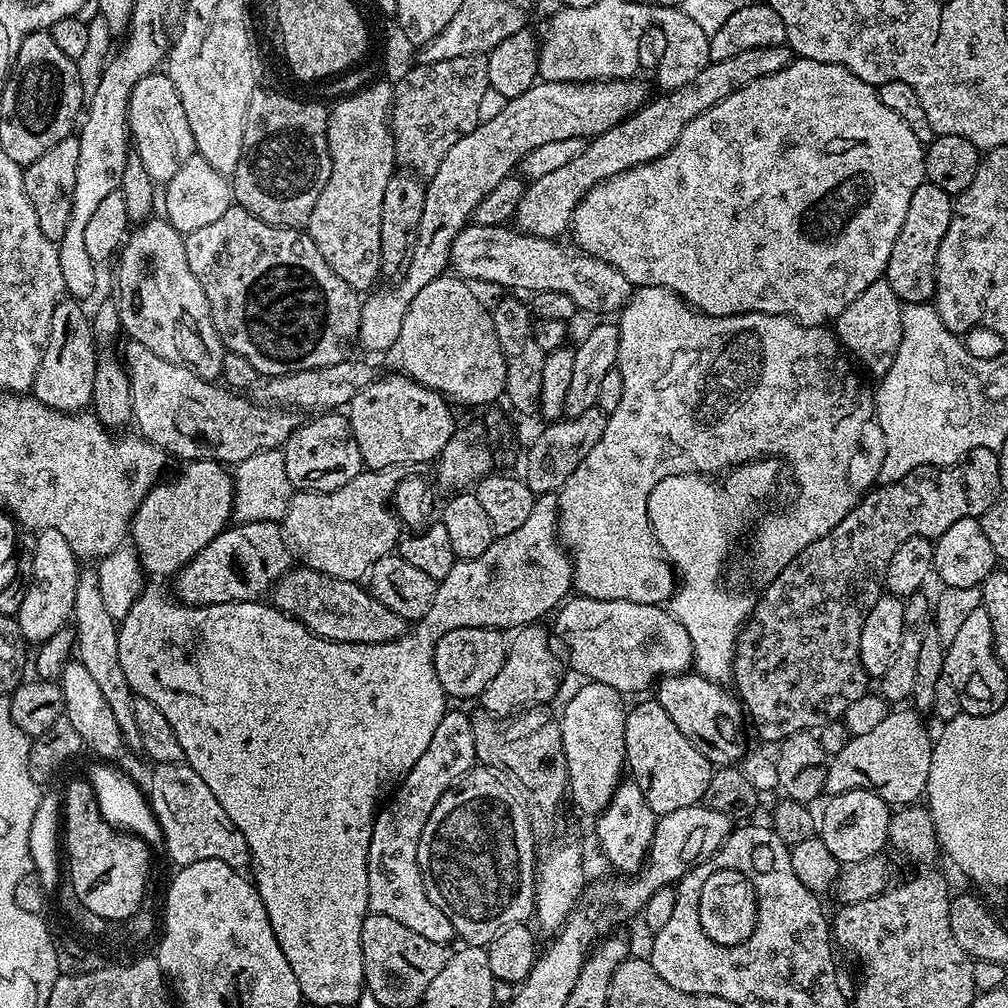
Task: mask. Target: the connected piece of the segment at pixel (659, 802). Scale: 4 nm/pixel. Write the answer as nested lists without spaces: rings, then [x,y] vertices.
[[[654,698],[644,699],[648,700],[634,705],[633,708],[631,705],[627,709],[625,718],[626,768],[629,773],[632,771],[631,779],[642,790],[650,810],[654,810],[657,817],[662,817],[674,810],[682,810],[686,806],[701,803],[706,794],[707,784],[711,780],[714,765],[688,741],[686,734],[682,734],[682,730],[678,730],[678,726],[674,726],[670,714],[666,714],[666,710],[662,710],[658,701]]]

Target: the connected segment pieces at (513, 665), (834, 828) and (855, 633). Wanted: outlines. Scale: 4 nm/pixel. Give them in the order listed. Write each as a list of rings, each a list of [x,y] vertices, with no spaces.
[[[539,623],[529,624],[517,631],[516,636],[511,637],[510,643],[507,645],[508,653],[502,662],[502,670],[498,674],[494,674],[494,682],[490,682],[490,686],[486,686],[484,693],[479,696],[478,704],[481,704],[483,711],[487,715],[497,718],[508,718],[511,712],[516,712],[519,708],[532,708],[535,704],[544,704],[547,700],[552,700],[556,696],[556,691],[560,688],[560,664],[562,668],[562,660],[556,657],[556,652],[552,649],[552,644],[548,641],[548,632]]]
[[[850,790],[827,801],[824,813],[818,816],[818,835],[826,842],[826,850],[834,854],[840,865],[862,862],[871,856],[881,855],[889,847],[888,831],[892,825],[893,809],[876,792]]]
[[[991,448],[974,450],[957,464],[943,466],[931,464],[915,468],[910,470],[910,474],[898,478],[892,484],[881,483],[867,496],[863,496],[854,506],[854,510],[850,510],[850,514],[846,514],[846,518],[842,518],[842,522],[838,522],[838,526],[834,526],[834,530],[830,530],[830,534],[818,538],[818,542],[810,542],[810,546],[806,546],[806,550],[802,550],[802,554],[798,554],[798,558],[794,558],[794,562],[790,562],[790,566],[786,566],[786,570],[782,570],[782,574],[767,581],[763,585],[764,593],[761,594],[760,601],[757,599],[753,603],[752,610],[748,613],[748,621],[744,623],[744,627],[740,629],[740,635],[736,637],[736,653],[732,659],[730,677],[731,683],[736,683],[735,691],[738,693],[738,699],[747,719],[750,721],[751,731],[753,728],[764,740],[779,742],[798,732],[819,730],[831,720],[841,719],[847,708],[853,702],[858,702],[858,698],[862,698],[869,691],[870,677],[862,666],[860,657],[862,626],[866,622],[866,614],[870,614],[870,606],[874,606],[874,602],[878,602],[881,595],[884,571],[886,566],[890,566],[890,558],[894,558],[894,550],[898,550],[898,546],[902,546],[902,542],[906,542],[911,536],[921,536],[935,541],[936,537],[946,534],[946,530],[950,530],[950,526],[954,526],[954,522],[958,522],[958,518],[970,518],[971,516],[979,518],[983,512],[990,510],[990,506],[994,506],[994,502],[1001,499],[1001,496],[1000,457]]]

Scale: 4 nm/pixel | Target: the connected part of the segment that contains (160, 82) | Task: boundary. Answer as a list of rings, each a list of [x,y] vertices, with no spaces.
[[[167,71],[152,72],[134,86],[128,99],[128,134],[134,155],[142,162],[142,166],[146,166],[146,174],[150,174],[152,183],[157,186],[163,186],[170,178],[174,178],[174,174],[182,170],[186,158],[190,158],[196,152],[190,122],[186,122],[186,110],[182,110],[182,98],[178,98],[178,90],[174,90],[174,82],[168,77]]]

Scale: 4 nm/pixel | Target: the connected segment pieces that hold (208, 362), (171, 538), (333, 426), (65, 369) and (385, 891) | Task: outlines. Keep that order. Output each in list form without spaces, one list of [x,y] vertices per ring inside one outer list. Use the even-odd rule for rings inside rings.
[[[149,218],[129,231],[118,253],[118,259],[115,261],[115,264],[117,264],[116,297],[114,297],[114,303],[120,315],[120,327],[125,333],[128,331],[129,334],[132,335],[129,337],[131,337],[135,343],[146,346],[146,350],[154,350],[154,354],[158,354],[158,358],[166,358],[166,362],[174,362],[178,366],[182,366],[186,370],[198,374],[198,378],[202,378],[203,380],[219,381],[221,379],[220,371],[222,370],[222,362],[224,361],[226,349],[224,343],[220,341],[219,334],[216,333],[216,327],[212,321],[212,315],[210,314],[210,302],[206,302],[206,290],[202,290],[202,282],[198,282],[198,278],[194,278],[194,273],[190,270],[190,264],[186,262],[184,236],[177,232],[175,226],[168,223],[167,219],[156,219],[157,218]]]
[[[193,460],[185,468],[188,469],[177,480],[165,479],[157,483],[155,488],[151,488],[138,506],[138,510],[132,515],[130,540],[139,552],[140,563],[143,564],[149,577],[175,577],[176,573],[202,550],[202,546],[206,546],[215,536],[229,527],[232,520],[233,477],[229,469],[216,463],[215,460]]]
[[[333,410],[305,420],[308,421],[292,431],[282,449],[286,458],[286,478],[290,478],[296,492],[333,492],[365,471],[347,415]]]
[[[64,298],[56,304],[43,358],[35,374],[31,391],[36,400],[60,412],[83,411],[92,401],[94,373],[97,369],[98,346],[91,321],[75,299]]]
[[[445,711],[442,722],[434,730],[434,738],[430,738],[430,746],[414,762],[394,795],[376,814],[372,827],[370,850],[368,851],[368,907],[373,913],[394,918],[394,922],[402,922],[414,934],[422,934],[422,938],[430,942],[438,942],[445,946],[457,939],[454,926],[434,902],[426,894],[426,886],[422,882],[422,870],[418,866],[418,838],[422,838],[422,830],[434,810],[438,806],[438,798],[446,794],[448,788],[465,776],[477,763],[474,750],[474,734],[469,713]]]

